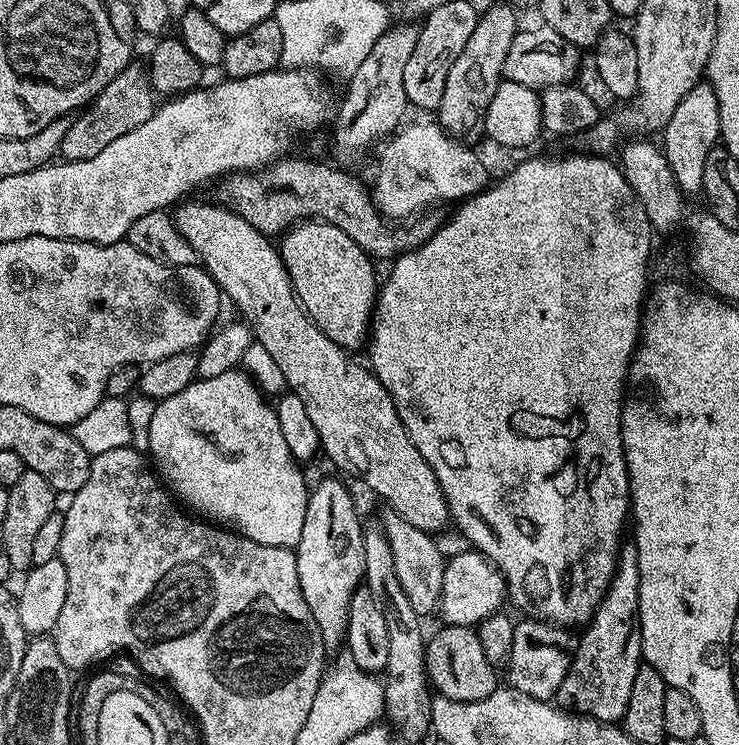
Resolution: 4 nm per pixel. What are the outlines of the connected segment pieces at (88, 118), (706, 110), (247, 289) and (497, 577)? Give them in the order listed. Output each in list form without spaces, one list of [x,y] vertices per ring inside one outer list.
[[[143,67],[123,68],[103,92],[75,117],[77,120],[69,123],[66,134],[60,140],[59,155],[64,160],[94,158],[94,154],[106,150],[110,142],[122,138],[122,134],[134,130],[134,126],[142,126],[142,122],[146,122],[146,118],[150,118],[158,107],[155,98],[151,79]]]
[[[701,82],[694,85],[690,94],[678,102],[678,110],[670,114],[662,129],[662,151],[666,162],[670,162],[670,170],[674,170],[676,181],[685,197],[699,197],[703,193],[702,174],[706,170],[706,158],[710,150],[721,143],[720,115],[718,114],[718,94],[711,84]]]
[[[219,202],[211,203],[181,203],[175,209],[177,212],[174,212],[176,229],[184,235],[186,242],[190,242],[199,263],[204,271],[211,274],[214,282],[219,284],[221,293],[227,299],[228,296],[232,299],[233,306],[241,312],[239,315],[242,320],[250,327],[255,343],[266,346],[266,351],[274,357],[290,391],[302,398],[310,414],[310,422],[314,422],[314,430],[318,430],[320,452],[328,455],[328,460],[334,467],[357,476],[374,495],[381,496],[388,503],[387,507],[391,511],[406,518],[410,526],[429,534],[437,534],[444,527],[449,527],[450,517],[442,486],[438,486],[438,478],[434,478],[434,470],[430,470],[426,458],[418,454],[418,446],[410,442],[410,434],[406,434],[406,426],[402,426],[402,418],[398,418],[398,410],[386,386],[378,382],[371,367],[363,363],[360,365],[352,357],[355,355],[339,348],[333,340],[326,338],[326,334],[322,334],[322,330],[318,330],[318,326],[308,317],[308,311],[300,305],[300,299],[296,297],[277,245],[264,233],[254,230],[254,226],[246,222],[246,218],[242,218],[231,208],[226,208]]]
[[[475,550],[467,551],[456,552],[453,556],[449,555],[444,565],[438,616],[444,619],[443,623],[445,625],[457,624],[463,628],[479,625],[481,620],[485,620],[488,616],[501,611],[505,607],[504,604],[506,604],[506,585],[504,583],[504,575],[500,573],[500,569],[492,561],[487,560],[481,552]]]

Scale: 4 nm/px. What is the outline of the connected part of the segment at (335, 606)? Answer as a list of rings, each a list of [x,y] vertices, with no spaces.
[[[324,480],[309,491],[306,522],[302,522],[302,538],[294,551],[302,598],[306,598],[306,606],[310,606],[314,622],[318,622],[322,642],[326,646],[343,645],[350,598],[354,598],[364,580],[364,528],[356,513],[356,504],[342,481]]]

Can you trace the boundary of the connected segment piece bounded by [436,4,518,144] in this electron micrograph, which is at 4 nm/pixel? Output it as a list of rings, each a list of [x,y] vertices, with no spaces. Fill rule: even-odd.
[[[496,4],[485,12],[483,9],[474,26],[474,34],[470,34],[470,42],[466,42],[462,54],[458,54],[453,66],[450,66],[442,102],[436,109],[437,123],[452,137],[470,144],[483,137],[485,112],[490,108],[491,99],[503,79],[506,54],[517,31],[516,12],[510,5]]]

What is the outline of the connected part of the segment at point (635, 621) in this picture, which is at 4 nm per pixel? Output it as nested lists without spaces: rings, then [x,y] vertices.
[[[624,542],[620,546],[620,558],[616,562],[616,573],[610,586],[597,606],[596,612],[583,629],[584,637],[578,640],[578,647],[572,654],[572,665],[562,678],[562,686],[554,700],[559,707],[581,716],[592,716],[595,720],[620,722],[624,719],[626,702],[630,702],[630,689],[634,687],[634,674],[642,666],[642,634],[640,633],[640,575],[638,574],[638,550],[635,543]]]

